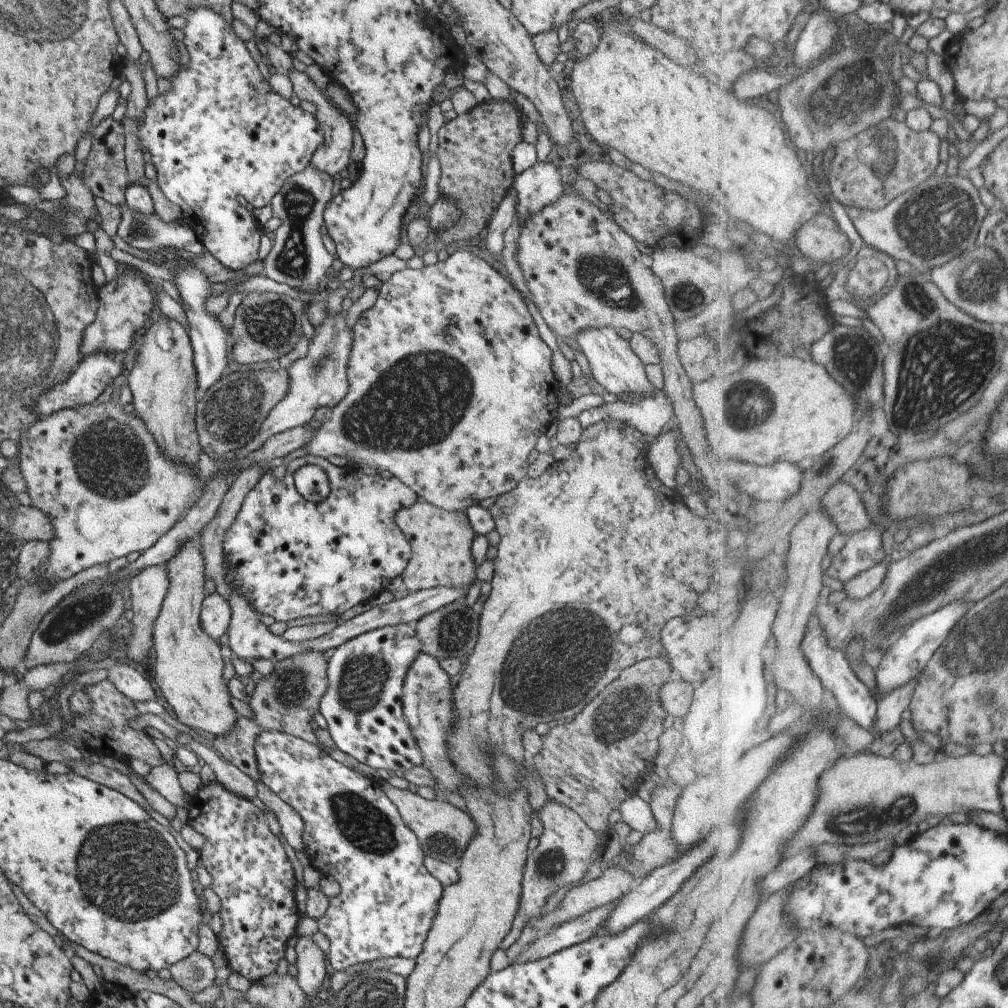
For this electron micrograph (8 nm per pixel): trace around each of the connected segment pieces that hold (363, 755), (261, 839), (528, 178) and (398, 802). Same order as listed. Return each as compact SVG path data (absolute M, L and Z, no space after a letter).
M398 624L365 632L336 648L328 660L328 690L320 700L319 712L325 718L326 729L336 747L348 756L374 770L387 770L389 774L402 776L424 762L414 732L403 718L402 691L408 668L420 654L420 642L413 624Z
M218 781L203 784L191 796L187 824L206 838L199 859L212 876L211 888L220 898L220 946L228 968L251 982L270 976L284 958L287 942L300 918L294 868L267 823L265 811L222 788Z
M535 162L519 175L514 175L513 188L518 194L517 215L519 230L528 226L528 222L548 204L556 202L565 188L563 179L554 162Z
M385 779L379 780L379 787L390 798L392 804L398 808L406 828L410 828L416 834L425 856L431 856L451 864L454 868L458 868L466 844L478 832L478 828L476 828L476 824L474 824L470 815L456 808L448 801L424 799L415 792L413 787L398 789L390 785Z

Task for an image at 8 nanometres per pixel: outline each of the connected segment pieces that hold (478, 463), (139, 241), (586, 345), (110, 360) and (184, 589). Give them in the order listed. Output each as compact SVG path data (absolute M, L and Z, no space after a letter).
M457 246L454 251L450 253L450 256L447 260L437 261L435 264L422 266L420 269L406 269L402 272L396 272L388 278L388 282L383 282L382 286L377 289L378 297L375 304L365 312L363 312L358 318L352 332L352 350L350 350L350 358L348 358L348 368L347 368L347 377L348 377L348 392L346 396L333 408L331 409L332 414L329 420L323 420L322 426L314 432L314 436L308 441L308 444L305 444L305 447L308 449L308 455L320 456L320 458L330 458L330 456L342 456L342 458L348 458L350 463L362 463L372 466L372 468L380 470L388 470L390 474L396 476L409 486L414 489L414 492L417 493L420 500L426 500L440 508L449 510L449 511L465 511L470 506L479 505L481 500L484 498L494 498L497 496L502 496L506 492L510 492L513 488L518 486L518 483L527 476L528 472L528 456L532 454L534 446L536 446L536 440L541 434L545 434L552 421L558 418L557 408L559 406L558 393L562 387L562 384L556 379L554 372L551 368L551 361L553 352L550 350L548 345L542 340L538 328L532 315L529 312L529 309L526 305L526 302L523 300L520 292L516 290L514 285L510 282L510 279L498 270L494 266L490 265L484 258L476 256L476 254L468 251L465 246Z
M126 202L120 208L122 216L117 234L130 246L148 253L165 249L186 250L196 255L204 252L205 246L187 223L165 222L156 212L152 216L132 212Z
M604 326L602 328L588 328L584 332L576 334L576 340L580 350L584 353L590 366L592 378L596 381L595 386L598 390L609 392L616 396L618 400L628 400L628 398L650 398L656 388L646 376L645 364L634 354L630 348L629 340L622 338L616 328Z
M100 350L100 352L90 354L90 356L84 356L77 366L77 369L74 370L74 374L72 374L68 380L56 384L52 390L44 392L44 394L36 400L34 412L40 412L42 415L49 415L54 411L72 410L72 408L80 408L80 406L92 404L92 402L104 392L108 385L114 385L114 380L126 371L123 364L123 355L124 354L121 356L118 354L110 354L110 352L106 354L106 352Z
M194 536L164 564L170 586L158 620L154 622L156 661L150 667L158 688L176 714L176 720L194 730L224 736L233 730L240 717L230 704L231 694L224 680L220 645L215 637L204 632L200 624L201 606L206 596L204 558L200 548L200 538Z

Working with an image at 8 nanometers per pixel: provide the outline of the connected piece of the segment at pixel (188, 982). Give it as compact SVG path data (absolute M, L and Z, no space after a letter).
M198 950L192 952L188 958L173 964L169 968L171 975L182 988L190 990L194 984L198 986L212 986L216 979L216 970L210 957Z

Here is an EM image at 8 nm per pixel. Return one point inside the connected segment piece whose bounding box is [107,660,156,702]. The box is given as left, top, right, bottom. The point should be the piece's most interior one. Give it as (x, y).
(128, 680)

